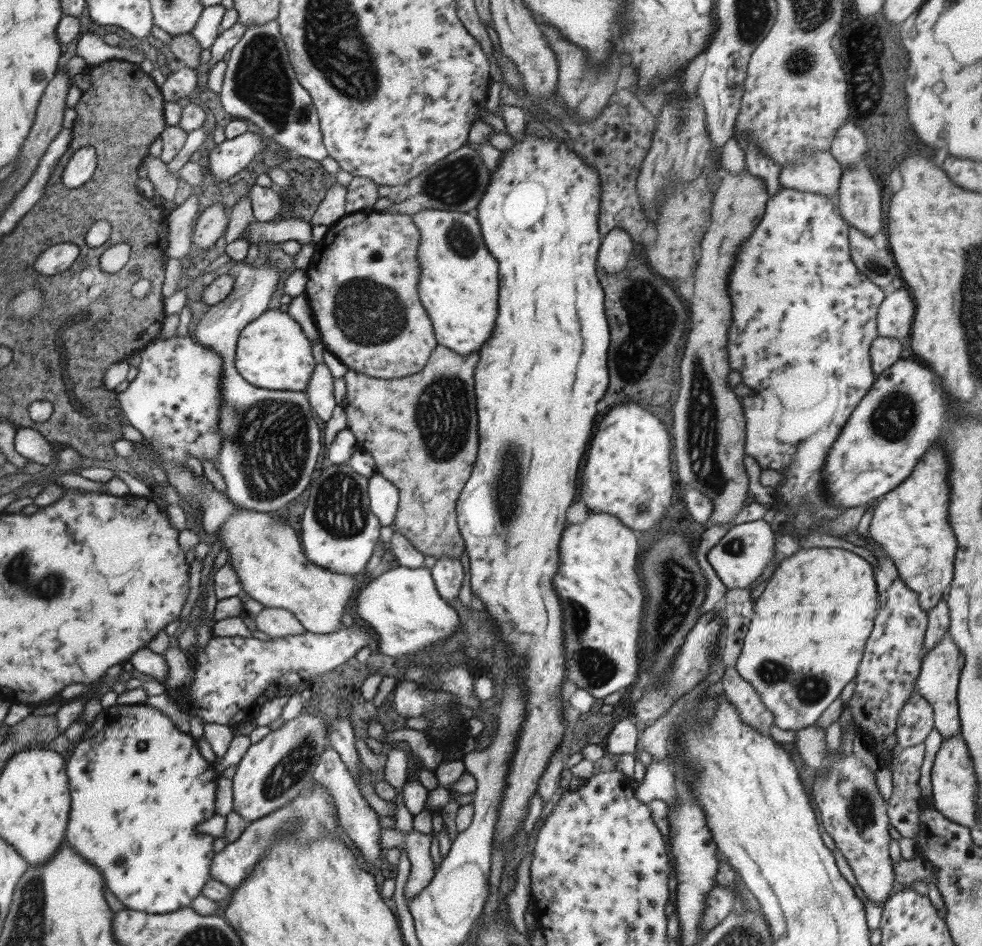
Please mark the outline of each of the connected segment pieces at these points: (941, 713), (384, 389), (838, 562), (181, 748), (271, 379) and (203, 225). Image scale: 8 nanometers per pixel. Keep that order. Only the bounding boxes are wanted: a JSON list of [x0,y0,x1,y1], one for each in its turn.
[[914,635,963,738],[341,345,478,560],[735,547,878,732],[64,705,217,914],[234,309,315,392],[192,203,228,250]]

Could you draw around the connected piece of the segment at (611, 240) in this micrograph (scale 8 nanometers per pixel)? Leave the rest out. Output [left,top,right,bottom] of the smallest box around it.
[596,228,633,275]

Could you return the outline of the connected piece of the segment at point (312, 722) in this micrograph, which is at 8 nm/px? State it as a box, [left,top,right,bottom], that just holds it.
[230,712,328,821]

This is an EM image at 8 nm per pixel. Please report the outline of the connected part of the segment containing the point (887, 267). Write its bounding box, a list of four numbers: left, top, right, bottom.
[848,227,899,290]

